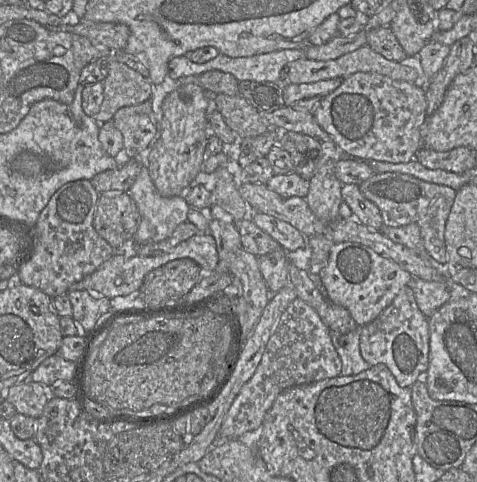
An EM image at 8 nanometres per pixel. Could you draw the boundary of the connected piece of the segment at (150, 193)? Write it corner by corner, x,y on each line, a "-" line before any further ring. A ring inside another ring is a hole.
145,166
141,168
128,193
140,213
139,228
134,235
137,244
164,241
178,225
188,220
190,205
184,196
162,197

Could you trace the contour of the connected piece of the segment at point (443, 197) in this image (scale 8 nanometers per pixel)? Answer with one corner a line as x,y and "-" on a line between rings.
394,172
374,174
359,184
359,188
365,198
377,205
385,226
400,227
416,223
426,251
437,263
446,265
445,227
457,191
449,186

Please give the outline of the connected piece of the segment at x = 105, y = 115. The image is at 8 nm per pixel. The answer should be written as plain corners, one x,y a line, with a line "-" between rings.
111,57
109,73
103,81
103,102
94,119
103,124
111,121
120,108
151,100
153,87
149,79

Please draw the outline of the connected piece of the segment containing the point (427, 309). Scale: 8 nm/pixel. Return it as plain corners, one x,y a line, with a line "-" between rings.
414,277
407,286
412,288
417,306
427,318
451,299
447,284
443,282

